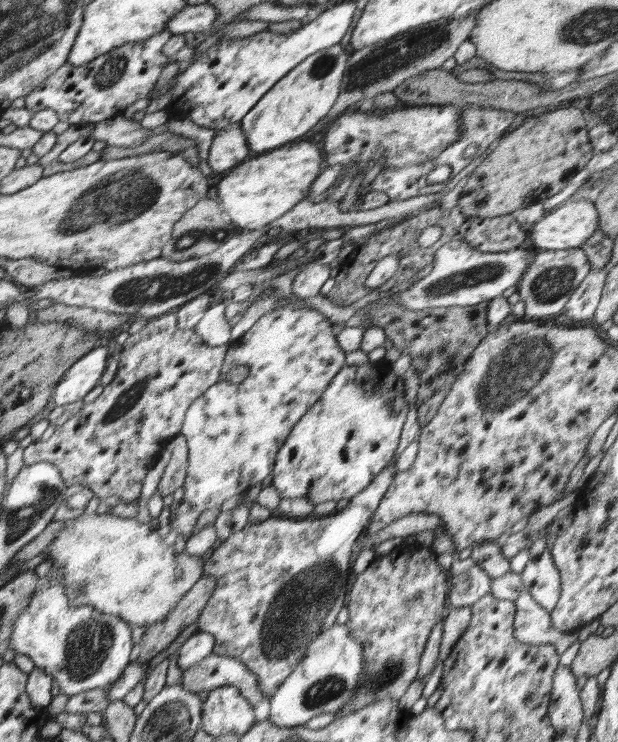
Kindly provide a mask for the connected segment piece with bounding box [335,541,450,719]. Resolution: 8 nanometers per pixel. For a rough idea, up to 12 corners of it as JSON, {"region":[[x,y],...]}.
{"region":[[398,541],[345,607],[364,666],[335,719],[399,701],[447,613],[433,548]]}

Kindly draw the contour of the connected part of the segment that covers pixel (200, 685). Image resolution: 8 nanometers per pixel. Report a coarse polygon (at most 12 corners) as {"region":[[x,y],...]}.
{"region":[[213,652],[182,670],[190,693],[237,686],[256,709],[256,676],[238,659]]}

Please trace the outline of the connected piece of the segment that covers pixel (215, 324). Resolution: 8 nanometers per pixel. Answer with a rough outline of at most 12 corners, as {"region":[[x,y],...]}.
{"region":[[228,298],[209,306],[193,328],[208,346],[231,337]]}

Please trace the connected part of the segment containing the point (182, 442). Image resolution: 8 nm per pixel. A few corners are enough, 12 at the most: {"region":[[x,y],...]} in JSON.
{"region":[[185,436],[168,442],[172,456],[157,485],[162,497],[183,486],[188,466]]}

